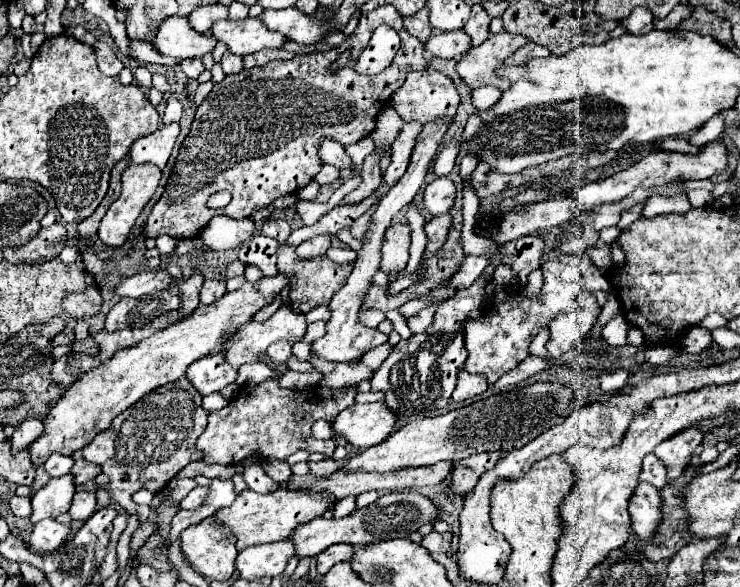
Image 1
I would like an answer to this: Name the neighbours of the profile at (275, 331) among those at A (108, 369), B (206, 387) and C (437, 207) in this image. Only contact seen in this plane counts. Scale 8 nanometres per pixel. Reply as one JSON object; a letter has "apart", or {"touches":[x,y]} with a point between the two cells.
{"A":{"touches":[231,328]},"B":{"touches":[225,360]},"C":"apart"}

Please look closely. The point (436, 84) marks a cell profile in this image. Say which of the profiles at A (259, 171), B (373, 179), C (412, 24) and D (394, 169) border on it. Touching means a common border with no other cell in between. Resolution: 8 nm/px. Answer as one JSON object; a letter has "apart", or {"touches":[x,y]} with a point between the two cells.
{"A":{"touches":[404,77]},"B":"apart","C":"apart","D":{"touches":[416,120]}}

